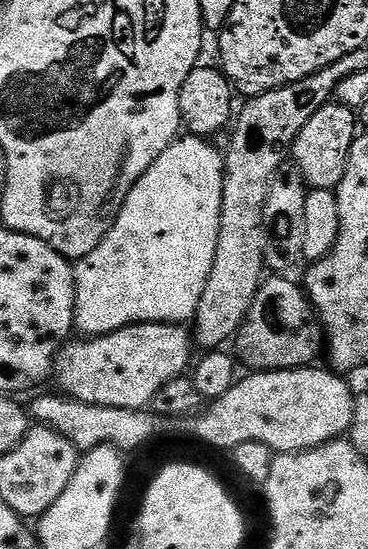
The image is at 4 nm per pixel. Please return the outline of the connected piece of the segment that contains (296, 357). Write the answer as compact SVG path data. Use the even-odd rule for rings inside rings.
M271 275L259 286L257 295L253 299L253 307L249 307L249 315L239 328L237 336L234 338L234 352L238 360L242 362L248 370L266 371L268 369L301 369L311 367L325 349L325 330L319 323L319 317L315 313L315 308L311 305L311 299L307 296L304 286L295 281L290 281L287 275Z

